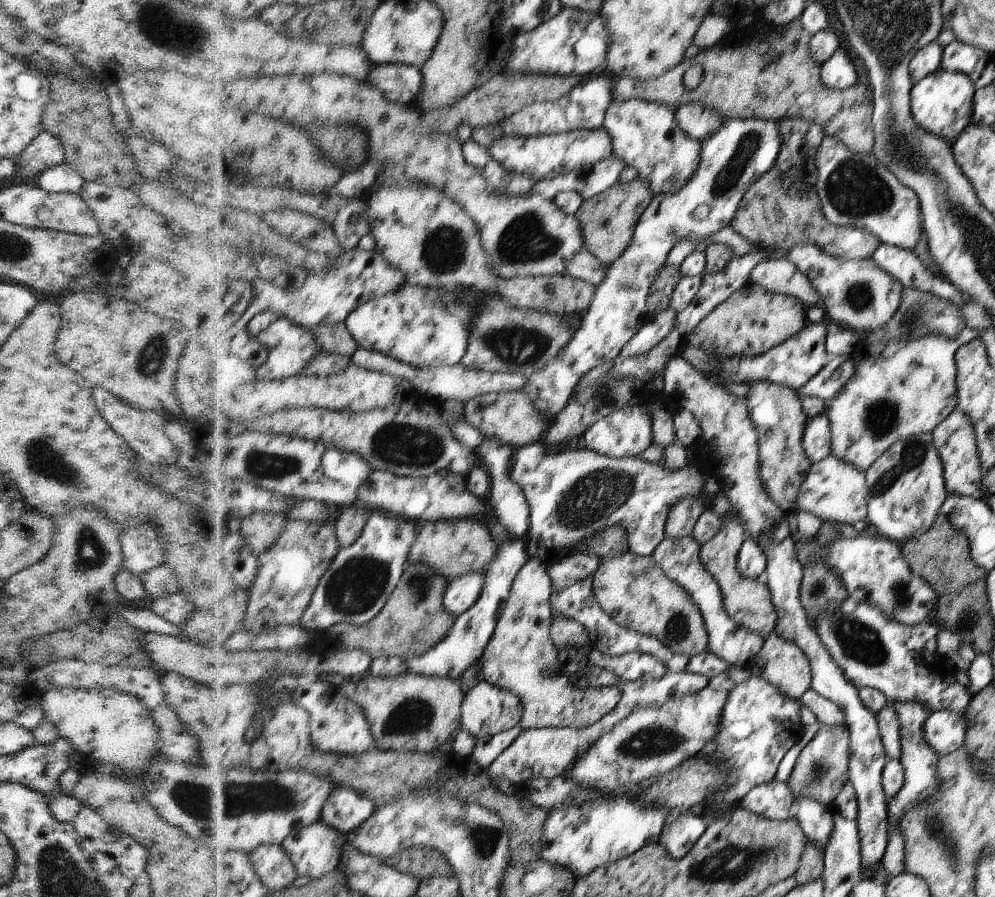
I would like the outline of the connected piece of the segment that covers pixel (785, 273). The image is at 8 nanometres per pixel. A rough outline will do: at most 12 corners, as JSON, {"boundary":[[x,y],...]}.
{"boundary":[[786,258],[762,261],[750,282],[798,298],[807,309],[822,304],[807,277]]}

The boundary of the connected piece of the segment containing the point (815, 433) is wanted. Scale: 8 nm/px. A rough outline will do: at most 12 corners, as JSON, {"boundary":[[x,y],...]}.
{"boundary":[[818,414],[807,422],[803,447],[812,463],[830,455],[831,422]]}

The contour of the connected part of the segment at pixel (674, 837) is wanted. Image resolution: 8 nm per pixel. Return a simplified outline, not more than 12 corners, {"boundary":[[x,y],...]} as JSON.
{"boundary":[[675,810],[658,843],[682,859],[707,830],[704,816]]}

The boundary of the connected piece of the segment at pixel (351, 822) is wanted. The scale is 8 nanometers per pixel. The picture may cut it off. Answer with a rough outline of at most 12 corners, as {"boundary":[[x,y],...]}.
{"boundary":[[338,788],[321,819],[356,833],[378,812],[359,791]]}

